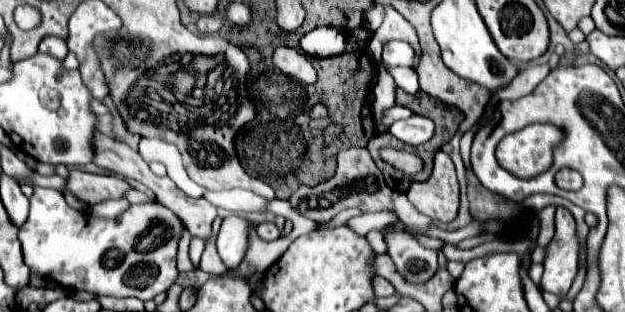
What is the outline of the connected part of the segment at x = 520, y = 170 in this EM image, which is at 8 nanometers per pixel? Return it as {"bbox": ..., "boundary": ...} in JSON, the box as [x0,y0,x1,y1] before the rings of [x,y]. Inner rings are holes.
{"bbox":[497,124,563,178],"boundary":[[[535,124],[527,126],[521,132],[505,136],[497,146],[497,160],[499,164],[519,178],[533,178],[545,172],[553,162],[553,150],[563,140],[563,132],[551,124]]]}

